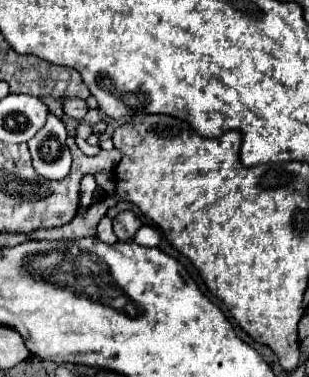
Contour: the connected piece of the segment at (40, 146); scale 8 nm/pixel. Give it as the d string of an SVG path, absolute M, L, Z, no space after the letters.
M48 112L46 124L28 142L34 170L50 180L64 178L70 172L70 150L66 146L66 128L60 118Z

